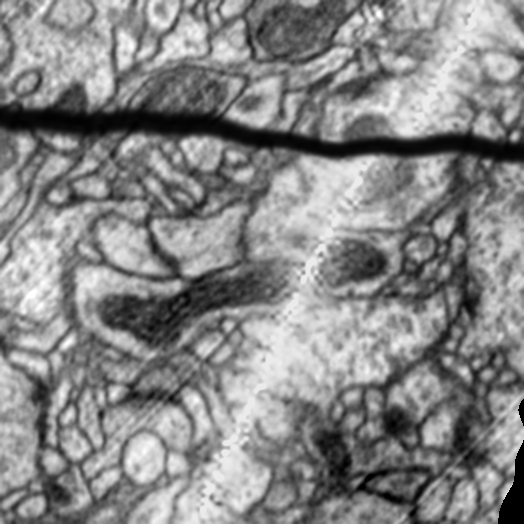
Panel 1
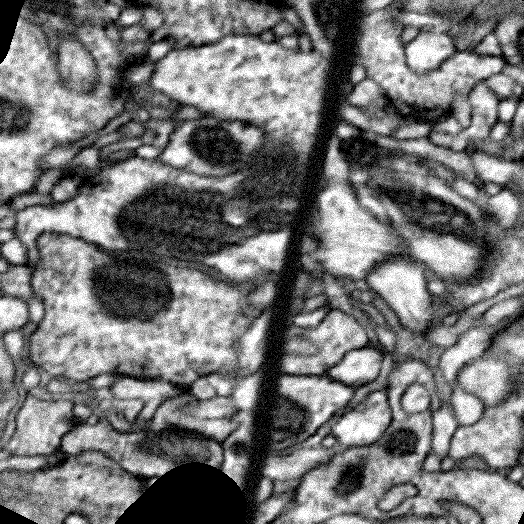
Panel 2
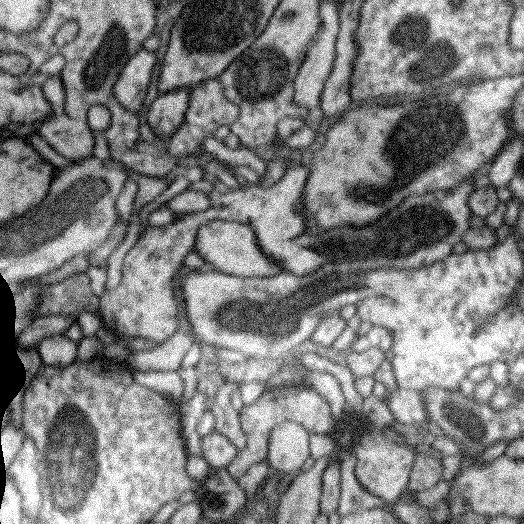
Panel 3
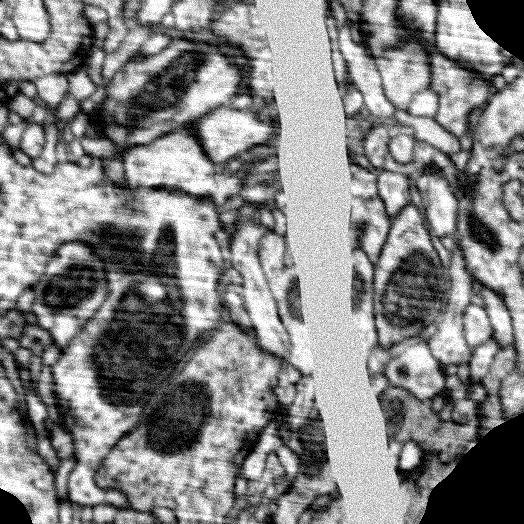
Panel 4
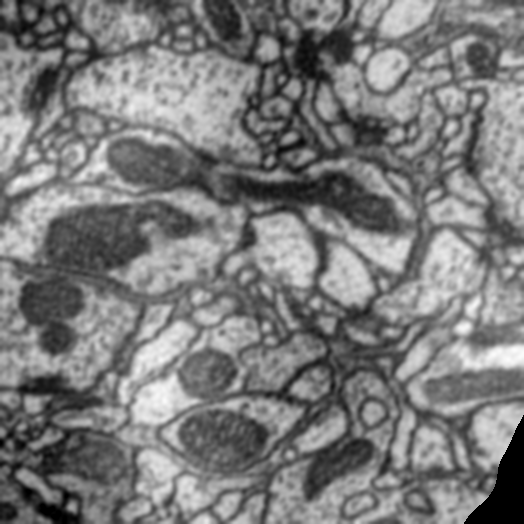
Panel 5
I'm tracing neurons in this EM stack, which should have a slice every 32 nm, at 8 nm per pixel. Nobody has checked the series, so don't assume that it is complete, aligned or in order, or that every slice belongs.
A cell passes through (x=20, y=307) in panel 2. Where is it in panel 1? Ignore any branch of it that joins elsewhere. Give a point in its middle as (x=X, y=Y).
(x=500, y=68)

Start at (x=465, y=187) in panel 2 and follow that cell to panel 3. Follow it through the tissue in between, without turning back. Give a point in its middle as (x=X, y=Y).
(x=227, y=356)

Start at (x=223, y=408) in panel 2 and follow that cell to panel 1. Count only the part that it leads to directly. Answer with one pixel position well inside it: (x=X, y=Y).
(x=301, y=75)

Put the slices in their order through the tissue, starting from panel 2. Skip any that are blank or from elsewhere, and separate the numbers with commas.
2, 4, 5, 3, 1

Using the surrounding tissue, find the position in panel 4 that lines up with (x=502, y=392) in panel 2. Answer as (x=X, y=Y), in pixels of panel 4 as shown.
(x=420, y=67)

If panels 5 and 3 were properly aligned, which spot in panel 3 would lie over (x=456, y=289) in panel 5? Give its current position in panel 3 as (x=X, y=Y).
(x=123, y=288)

